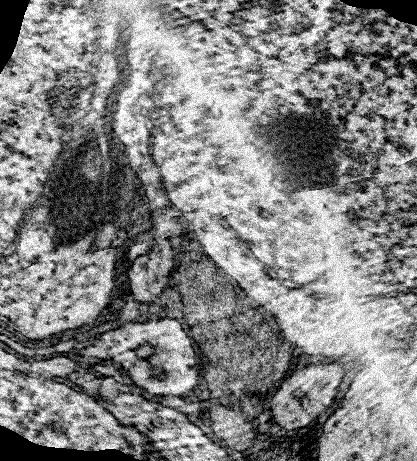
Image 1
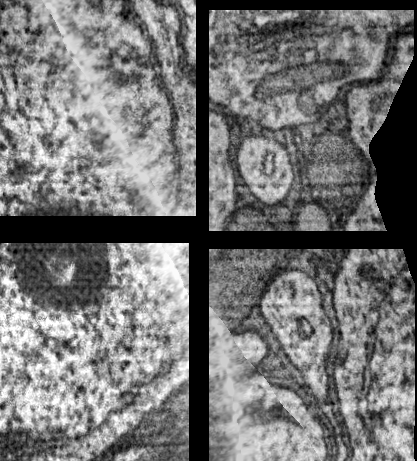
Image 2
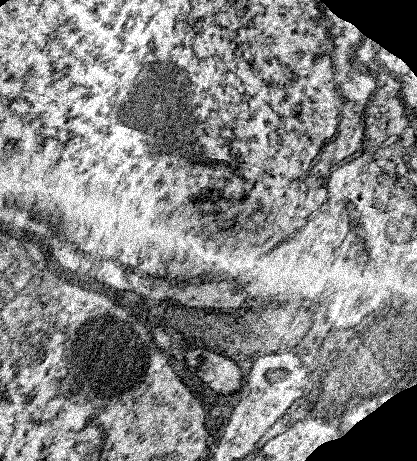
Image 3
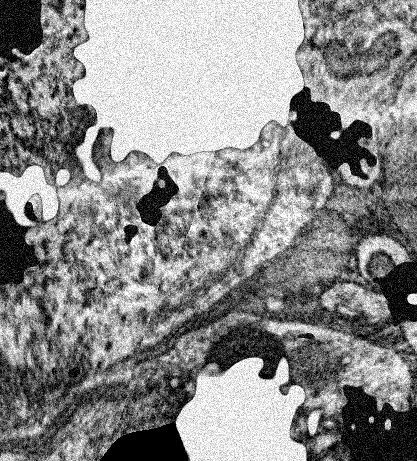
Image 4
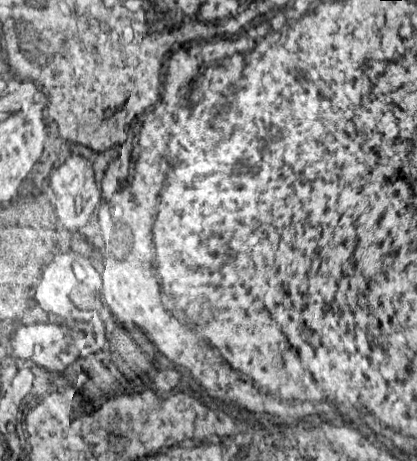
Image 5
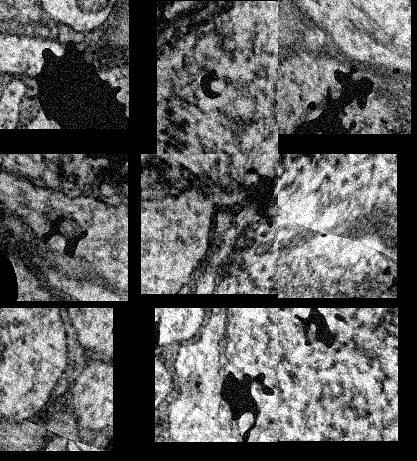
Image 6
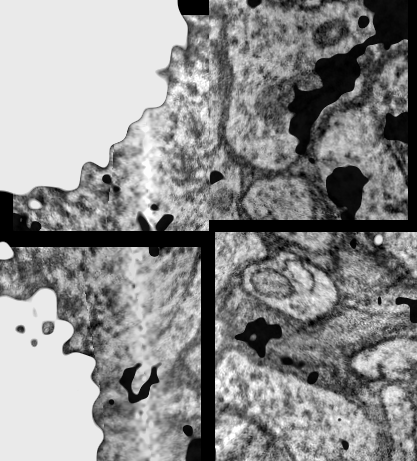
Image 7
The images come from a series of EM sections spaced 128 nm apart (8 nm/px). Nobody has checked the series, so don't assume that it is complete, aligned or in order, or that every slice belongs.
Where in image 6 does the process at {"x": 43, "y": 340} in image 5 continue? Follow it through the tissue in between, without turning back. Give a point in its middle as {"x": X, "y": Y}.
{"x": 6, "y": 54}

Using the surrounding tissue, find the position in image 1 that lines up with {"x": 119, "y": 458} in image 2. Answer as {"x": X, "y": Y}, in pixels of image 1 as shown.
{"x": 109, "y": 147}

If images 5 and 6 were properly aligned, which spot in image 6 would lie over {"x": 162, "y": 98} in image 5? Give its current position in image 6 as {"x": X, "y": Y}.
{"x": 208, "y": 248}

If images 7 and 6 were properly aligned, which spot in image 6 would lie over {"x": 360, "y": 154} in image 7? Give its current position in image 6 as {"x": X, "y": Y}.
{"x": 38, "y": 341}

